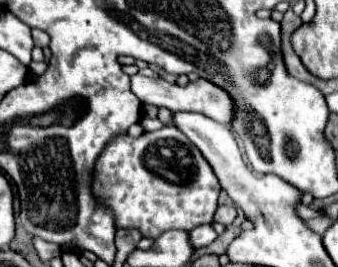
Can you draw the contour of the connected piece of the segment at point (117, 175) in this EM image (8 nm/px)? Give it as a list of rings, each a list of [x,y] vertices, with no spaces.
[[[165,125],[159,131],[143,133],[141,137],[131,135],[115,135],[99,155],[93,167],[93,197],[97,203],[105,205],[115,215],[117,229],[137,229],[143,237],[157,239],[161,233],[169,229],[185,229],[191,231],[197,225],[211,223],[213,213],[217,209],[217,197],[221,187],[213,175],[205,157],[177,131],[173,125]]]

